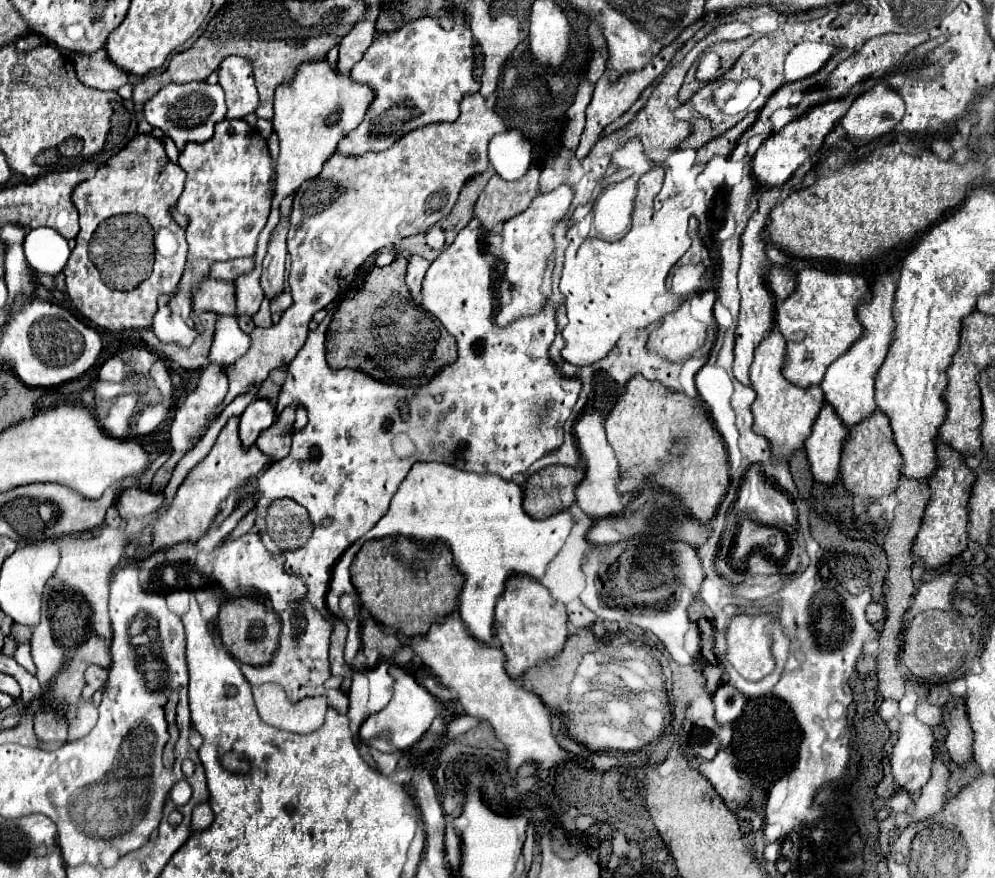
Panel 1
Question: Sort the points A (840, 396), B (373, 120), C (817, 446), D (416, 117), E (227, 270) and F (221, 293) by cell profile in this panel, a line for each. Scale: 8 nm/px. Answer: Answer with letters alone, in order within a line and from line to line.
A
B D
C
E
F

